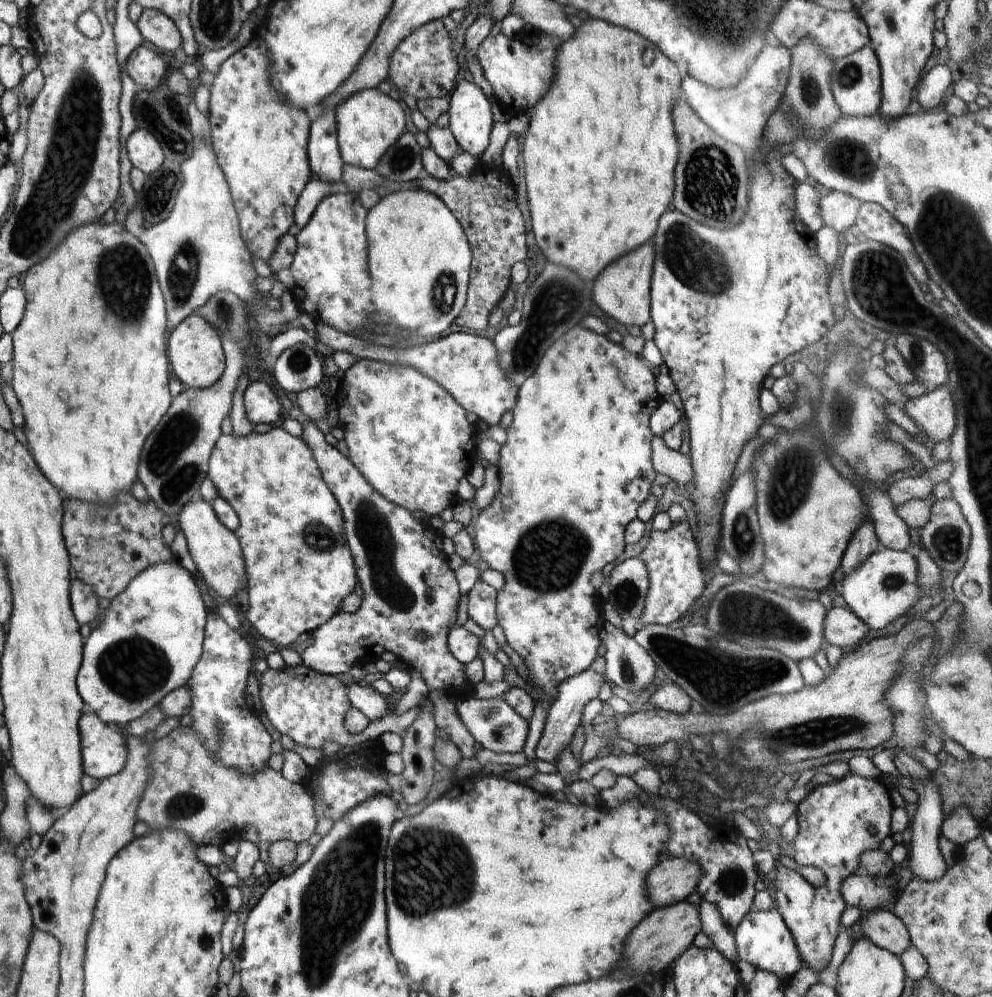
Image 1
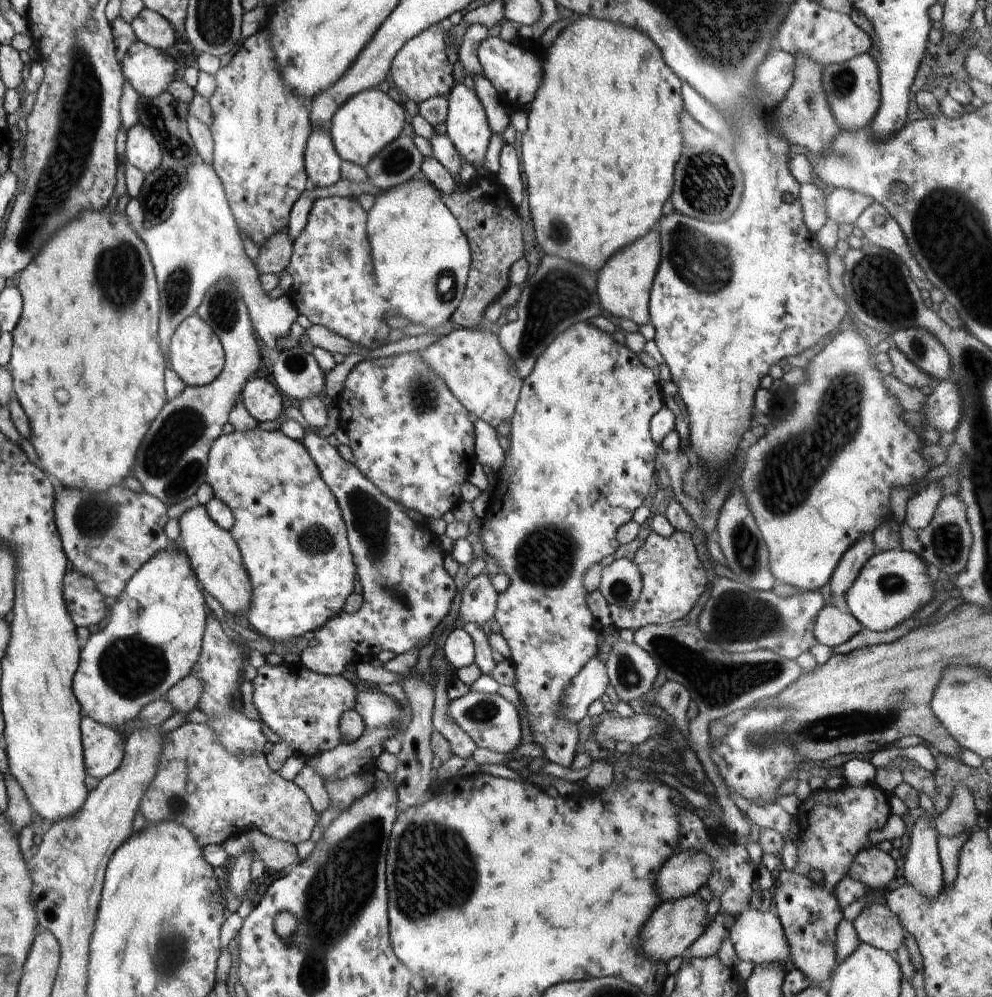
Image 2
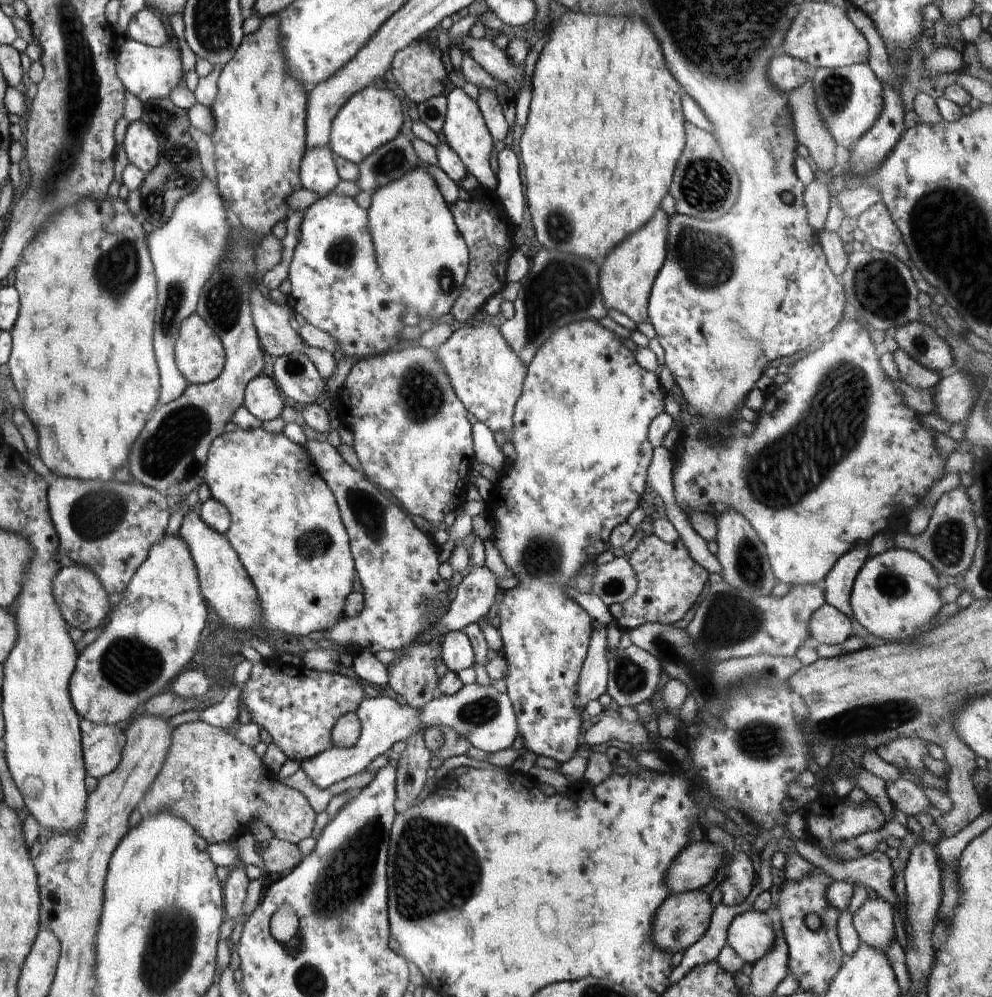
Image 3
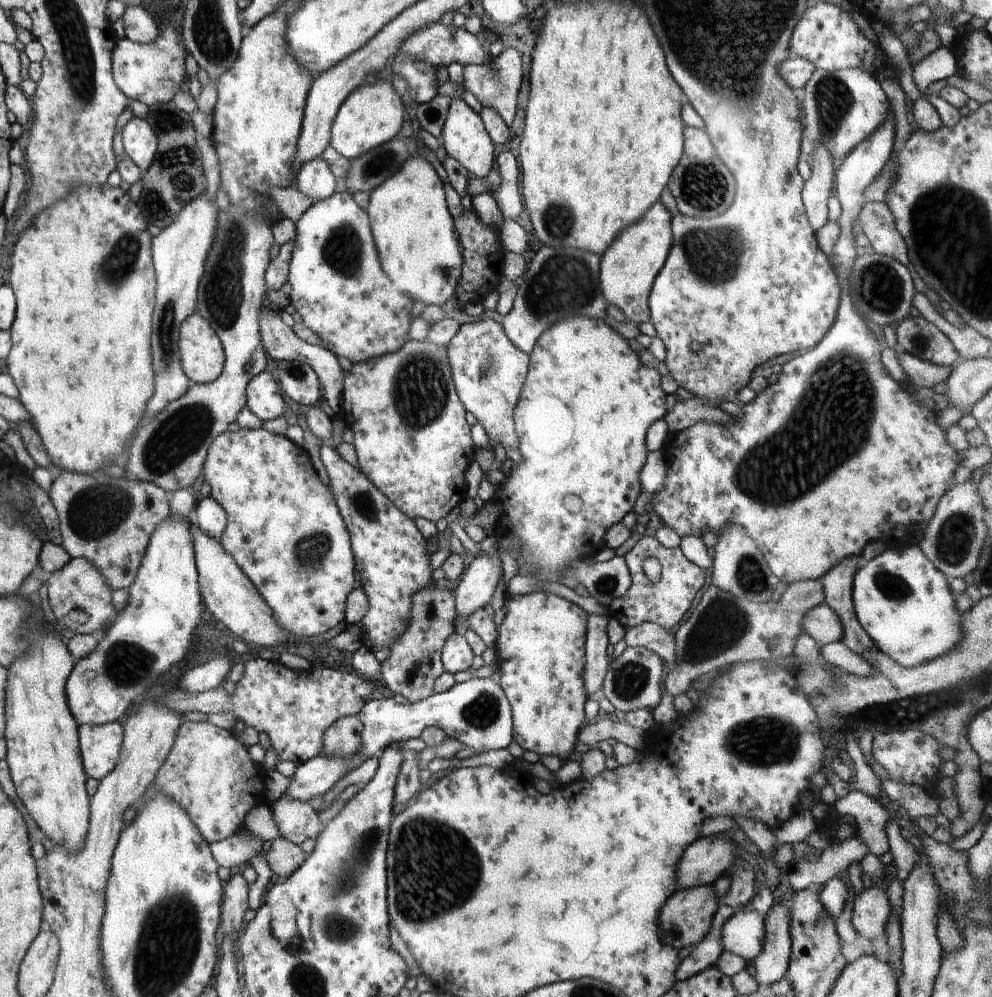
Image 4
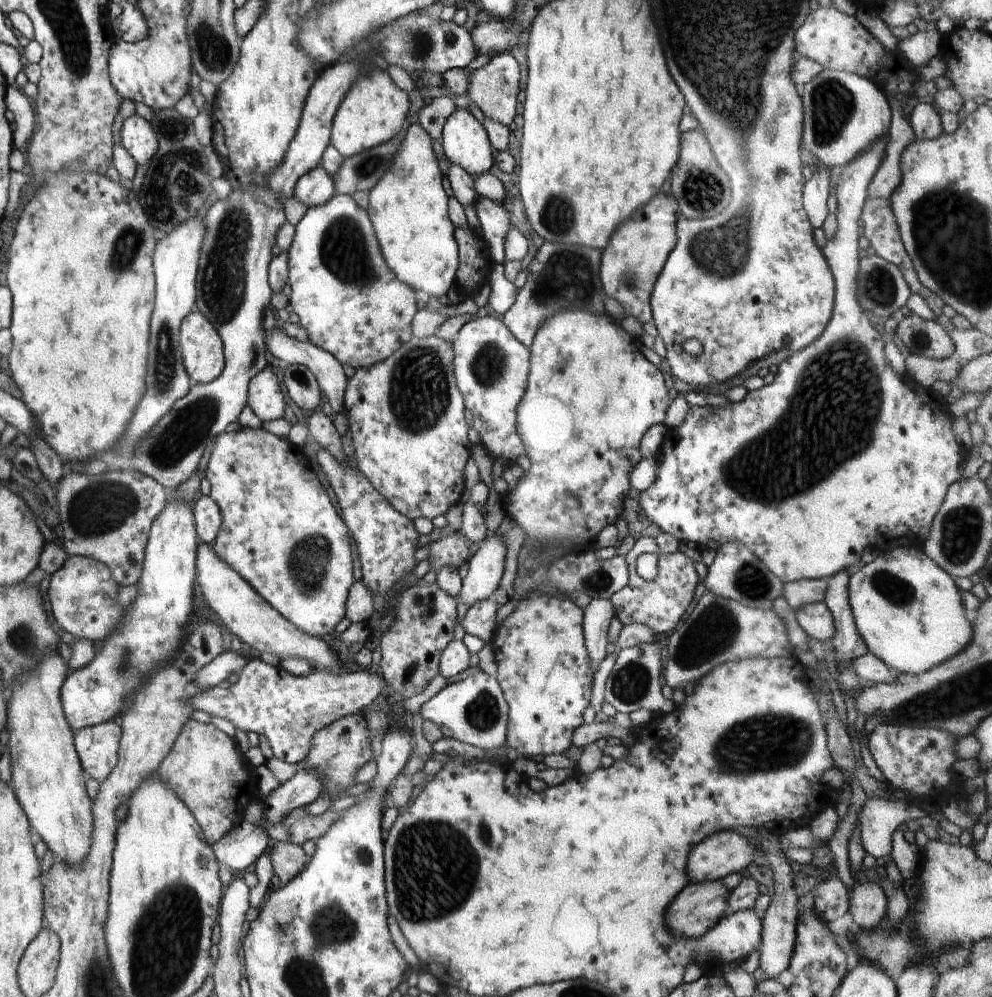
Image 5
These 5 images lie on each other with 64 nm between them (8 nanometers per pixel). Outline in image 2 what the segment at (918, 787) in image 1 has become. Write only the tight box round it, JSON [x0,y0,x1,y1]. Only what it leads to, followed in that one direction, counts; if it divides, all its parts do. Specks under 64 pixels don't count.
[904,815,944,901]

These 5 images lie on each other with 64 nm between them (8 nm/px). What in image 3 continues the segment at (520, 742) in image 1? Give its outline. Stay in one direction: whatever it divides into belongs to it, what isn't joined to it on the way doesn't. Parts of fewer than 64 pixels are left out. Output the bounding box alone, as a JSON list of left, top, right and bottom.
[302,681,519,790]

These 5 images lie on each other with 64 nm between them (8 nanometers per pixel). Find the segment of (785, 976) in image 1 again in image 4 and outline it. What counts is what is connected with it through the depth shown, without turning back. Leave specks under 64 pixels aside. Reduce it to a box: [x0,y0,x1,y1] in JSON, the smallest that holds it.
[720,908,765,962]

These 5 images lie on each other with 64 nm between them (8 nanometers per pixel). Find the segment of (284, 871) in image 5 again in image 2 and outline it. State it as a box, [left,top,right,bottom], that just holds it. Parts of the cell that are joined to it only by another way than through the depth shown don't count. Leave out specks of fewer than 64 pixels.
[255,835,299,870]

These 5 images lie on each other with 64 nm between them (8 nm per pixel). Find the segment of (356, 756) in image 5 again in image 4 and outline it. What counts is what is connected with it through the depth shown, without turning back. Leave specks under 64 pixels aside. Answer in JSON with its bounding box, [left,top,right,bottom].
[320,715,363,761]

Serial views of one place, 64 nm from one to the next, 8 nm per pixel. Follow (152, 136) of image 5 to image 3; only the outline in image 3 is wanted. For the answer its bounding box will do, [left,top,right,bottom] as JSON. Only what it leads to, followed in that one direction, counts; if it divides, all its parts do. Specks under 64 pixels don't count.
[122,120,159,173]

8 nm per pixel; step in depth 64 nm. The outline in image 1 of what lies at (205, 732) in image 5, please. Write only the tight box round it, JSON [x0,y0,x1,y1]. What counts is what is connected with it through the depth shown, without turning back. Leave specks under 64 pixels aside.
[138,727,317,864]

